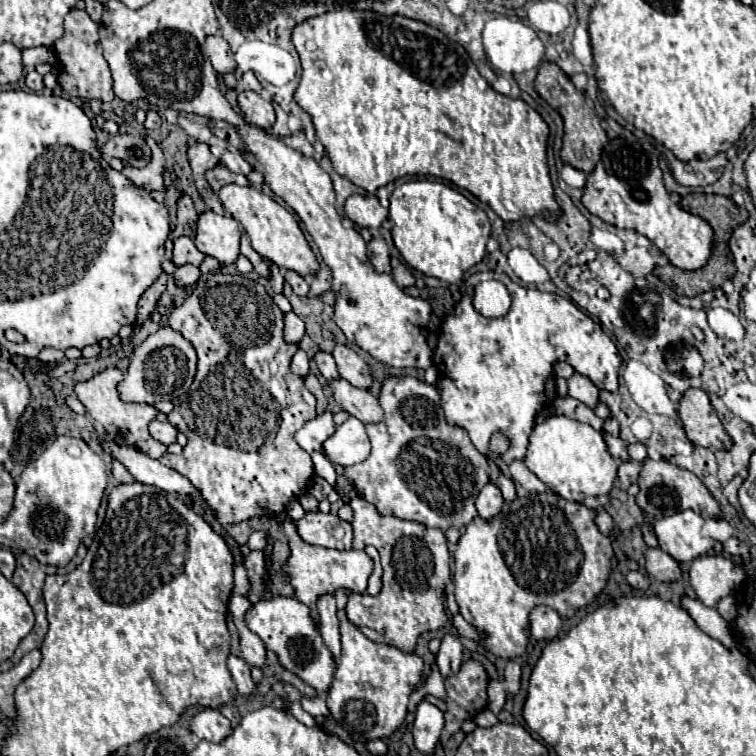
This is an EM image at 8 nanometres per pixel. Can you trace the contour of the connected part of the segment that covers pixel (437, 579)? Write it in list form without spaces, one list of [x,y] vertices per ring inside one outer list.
[[[353,498],[351,500],[351,508],[353,508],[353,548],[363,550],[365,546],[375,546],[381,554],[381,564],[383,564],[383,590],[379,592],[379,596],[349,596],[347,602],[347,618],[355,624],[355,626],[367,626],[377,630],[385,642],[405,650],[405,652],[413,652],[417,638],[423,632],[433,632],[433,630],[441,630],[447,624],[447,614],[445,614],[445,584],[449,582],[451,574],[449,574],[449,548],[447,548],[447,538],[439,528],[427,528],[423,524],[417,522],[407,522],[395,516],[383,516],[381,512],[377,512],[377,508],[373,508],[373,504],[369,504],[363,498]]]

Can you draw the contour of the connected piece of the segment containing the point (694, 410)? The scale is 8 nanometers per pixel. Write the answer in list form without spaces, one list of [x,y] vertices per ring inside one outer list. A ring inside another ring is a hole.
[[[689,388],[681,398],[677,414],[679,420],[685,424],[683,428],[687,432],[687,438],[693,444],[711,450],[725,450],[733,446],[705,390]]]

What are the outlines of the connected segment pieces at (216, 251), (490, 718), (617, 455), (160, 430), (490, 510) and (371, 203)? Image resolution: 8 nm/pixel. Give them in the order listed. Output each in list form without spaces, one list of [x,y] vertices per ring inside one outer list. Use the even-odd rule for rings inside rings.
[[[205,210],[197,220],[195,246],[199,252],[213,256],[221,266],[233,264],[239,256],[241,226],[231,216],[219,216],[213,210]]]
[[[484,708],[473,718],[478,727],[490,728],[499,722],[497,716],[493,714],[488,708]]]
[[[603,434],[605,436],[605,442],[609,446],[609,452],[615,460],[621,460],[621,462],[629,462],[629,452],[627,452],[627,444],[621,440],[621,438],[615,438],[611,434]]]
[[[153,420],[153,422],[149,424],[149,434],[151,434],[155,440],[163,442],[165,446],[169,446],[169,444],[173,444],[173,442],[175,442],[177,428],[175,428],[175,426],[171,426],[169,422],[159,422],[159,420]]]
[[[495,484],[483,486],[483,490],[477,496],[475,506],[477,506],[479,518],[483,518],[483,520],[491,520],[493,516],[497,516],[503,506],[503,496],[501,496],[499,488]]]
[[[353,194],[345,200],[345,216],[355,222],[357,226],[377,230],[383,220],[387,220],[389,212],[379,204],[375,196],[363,196],[363,194]]]

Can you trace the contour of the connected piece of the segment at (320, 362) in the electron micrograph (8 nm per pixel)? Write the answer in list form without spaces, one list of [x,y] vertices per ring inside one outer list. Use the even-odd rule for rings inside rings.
[[[317,352],[317,354],[315,354],[315,362],[317,362],[317,368],[319,368],[319,372],[325,376],[327,382],[333,382],[333,380],[339,378],[339,370],[337,370],[337,364],[335,364],[335,360],[333,360],[331,354],[327,354],[327,352]]]

